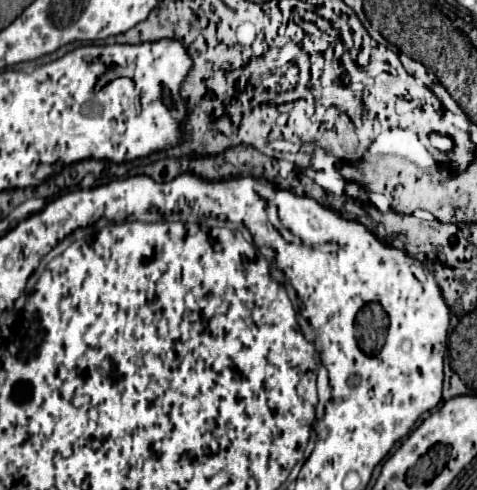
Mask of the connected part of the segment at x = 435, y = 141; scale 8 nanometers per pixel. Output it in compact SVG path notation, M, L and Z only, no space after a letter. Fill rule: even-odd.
M430 133L428 135L430 145L434 145L438 151L442 153L450 153L454 149L454 141L448 135L440 135L440 133Z

